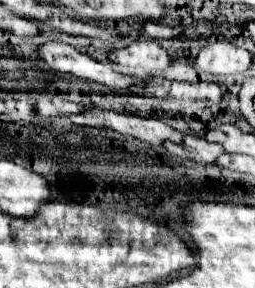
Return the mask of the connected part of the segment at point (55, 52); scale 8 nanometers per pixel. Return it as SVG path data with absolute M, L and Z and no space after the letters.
M48 41L40 47L40 55L42 55L42 61L50 69L70 73L78 79L102 83L102 85L110 87L112 91L122 91L122 89L128 89L130 85L138 83L132 77L116 73L110 65L94 61L86 53L80 53L72 45L64 45L64 43L58 43L58 41Z

